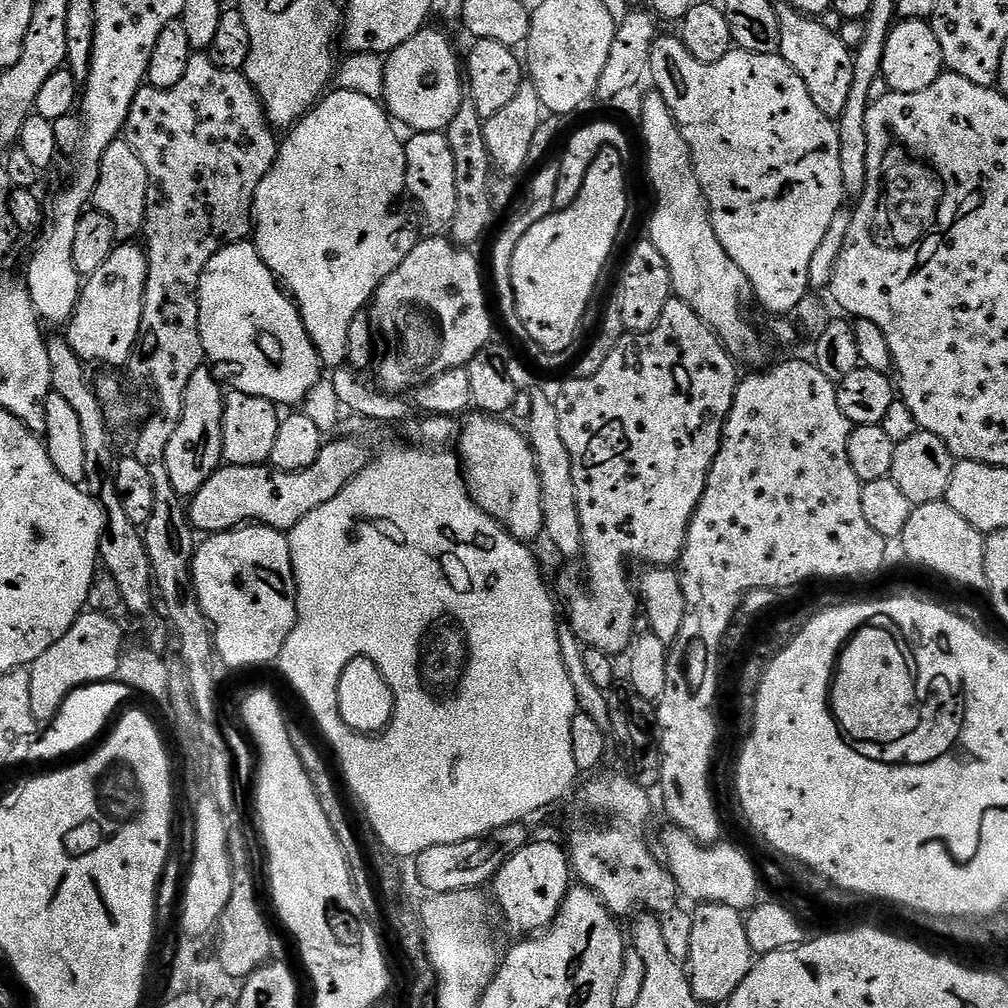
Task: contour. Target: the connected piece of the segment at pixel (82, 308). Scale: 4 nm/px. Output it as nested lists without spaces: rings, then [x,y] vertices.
[[[117,243],[110,258],[83,281],[76,314],[66,325],[66,337],[74,354],[89,365],[109,364],[112,368],[127,365],[136,347],[148,277],[148,253],[137,244]]]

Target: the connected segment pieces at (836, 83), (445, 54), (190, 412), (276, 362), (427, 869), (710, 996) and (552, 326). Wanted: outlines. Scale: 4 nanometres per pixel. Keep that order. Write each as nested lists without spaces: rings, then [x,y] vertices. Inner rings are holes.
[[[786,2],[777,3],[776,12],[780,15],[778,30],[782,30],[782,42],[778,54],[799,74],[802,82],[806,82],[806,90],[810,90],[810,98],[814,98],[814,106],[818,106],[818,110],[822,110],[822,114],[826,114],[832,121],[839,121],[846,102],[849,101],[850,86],[854,82],[853,49],[848,48],[839,31],[831,32],[823,24],[825,22],[823,19],[805,16],[804,13],[797,8],[792,8]]]
[[[425,26],[414,38],[402,42],[387,53],[384,62],[383,103],[391,119],[404,123],[412,132],[444,132],[458,114],[462,98],[461,57],[456,57],[447,34],[432,27]]]
[[[201,366],[198,370],[194,370],[194,374],[190,378],[190,386],[186,386],[186,398],[184,399],[184,409],[182,410],[182,419],[178,422],[178,430],[174,430],[174,438],[170,438],[170,446],[166,446],[166,474],[170,474],[170,486],[174,486],[177,496],[181,498],[190,498],[198,490],[202,490],[202,486],[221,467],[224,455],[222,454],[222,414],[224,413],[225,389],[220,389],[220,384],[207,372],[207,367]]]
[[[255,243],[228,244],[204,267],[200,279],[200,333],[209,361],[233,364],[240,371],[234,388],[242,394],[266,398],[277,406],[300,406],[322,378],[320,355],[308,337],[300,309],[262,262]]]
[[[516,821],[504,824],[500,828],[483,836],[469,836],[456,843],[442,843],[428,847],[427,850],[417,853],[416,870],[419,882],[434,896],[448,896],[460,894],[462,890],[476,888],[484,882],[495,879],[497,873],[510,857],[531,843],[532,836],[528,824]]]
[[[697,903],[691,909],[690,954],[686,961],[688,979],[692,982],[692,993],[701,1005],[727,1005],[728,999],[742,986],[742,978],[750,974],[754,953],[750,938],[746,938],[745,917],[741,909],[721,904]]]
[[[603,148],[594,158],[594,166],[582,182],[578,198],[570,206],[551,212],[538,226],[528,226],[518,250],[512,259],[512,285],[516,295],[516,313],[524,327],[523,335],[533,340],[537,348],[546,352],[567,353],[576,340],[576,331],[584,320],[584,311],[596,292],[596,283],[616,248],[620,227],[628,216],[628,180],[624,177],[624,160],[621,149]]]

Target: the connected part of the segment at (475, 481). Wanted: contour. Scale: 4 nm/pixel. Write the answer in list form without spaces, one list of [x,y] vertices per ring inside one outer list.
[[[472,415],[458,432],[458,459],[464,473],[464,486],[476,507],[503,524],[515,540],[532,542],[536,535],[543,533],[544,519],[542,486],[528,437],[516,429],[519,427],[515,423],[503,424],[504,420],[495,415]]]

